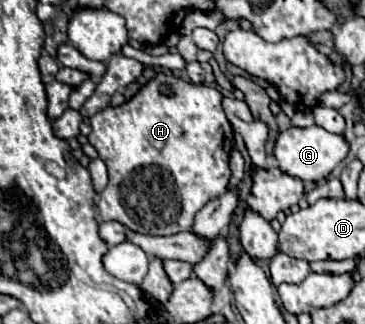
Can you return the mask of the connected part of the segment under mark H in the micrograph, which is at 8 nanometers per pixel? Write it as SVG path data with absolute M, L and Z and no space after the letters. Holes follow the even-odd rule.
M159 72L151 82L147 82L131 100L127 100L125 104L121 106L109 106L105 108L103 112L97 112L95 116L91 116L91 134L89 134L89 144L97 150L99 158L107 164L107 172L109 172L109 184L105 186L105 190L99 194L97 198L97 212L101 214L101 220L117 220L121 222L123 226L127 226L129 230L137 230L141 234L153 234L153 236L169 236L169 234L177 234L177 232L183 232L183 230L189 230L191 224L193 224L193 218L195 214L213 198L219 198L221 194L227 192L227 182L229 182L229 176L231 176L231 170L229 170L229 154L233 150L233 128L221 108L221 98L223 94L215 88L209 88L205 84L197 86L197 84L189 84L189 82L183 82L175 76L171 76L169 72ZM167 84L171 86L171 96L163 94L159 88Z

